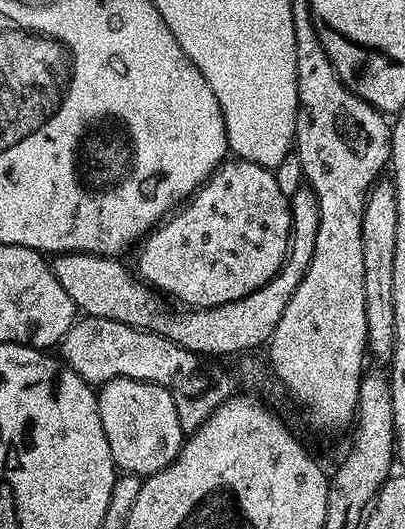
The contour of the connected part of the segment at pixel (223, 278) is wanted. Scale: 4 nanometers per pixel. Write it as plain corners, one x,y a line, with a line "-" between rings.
228,159
187,201
139,242
140,254
136,257
134,269
141,281
181,306
194,309
218,307
222,303
242,299
270,283
284,265
291,230
290,199
278,188
275,172
262,168
258,163

